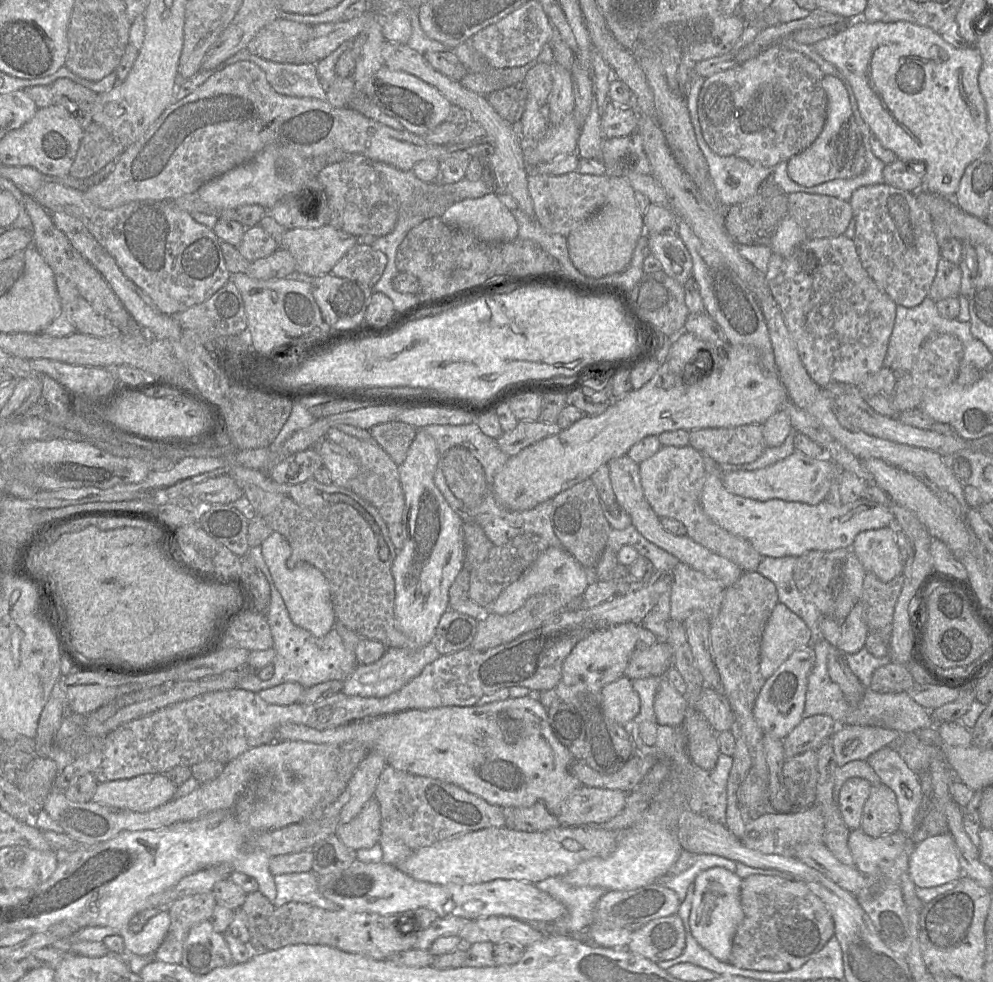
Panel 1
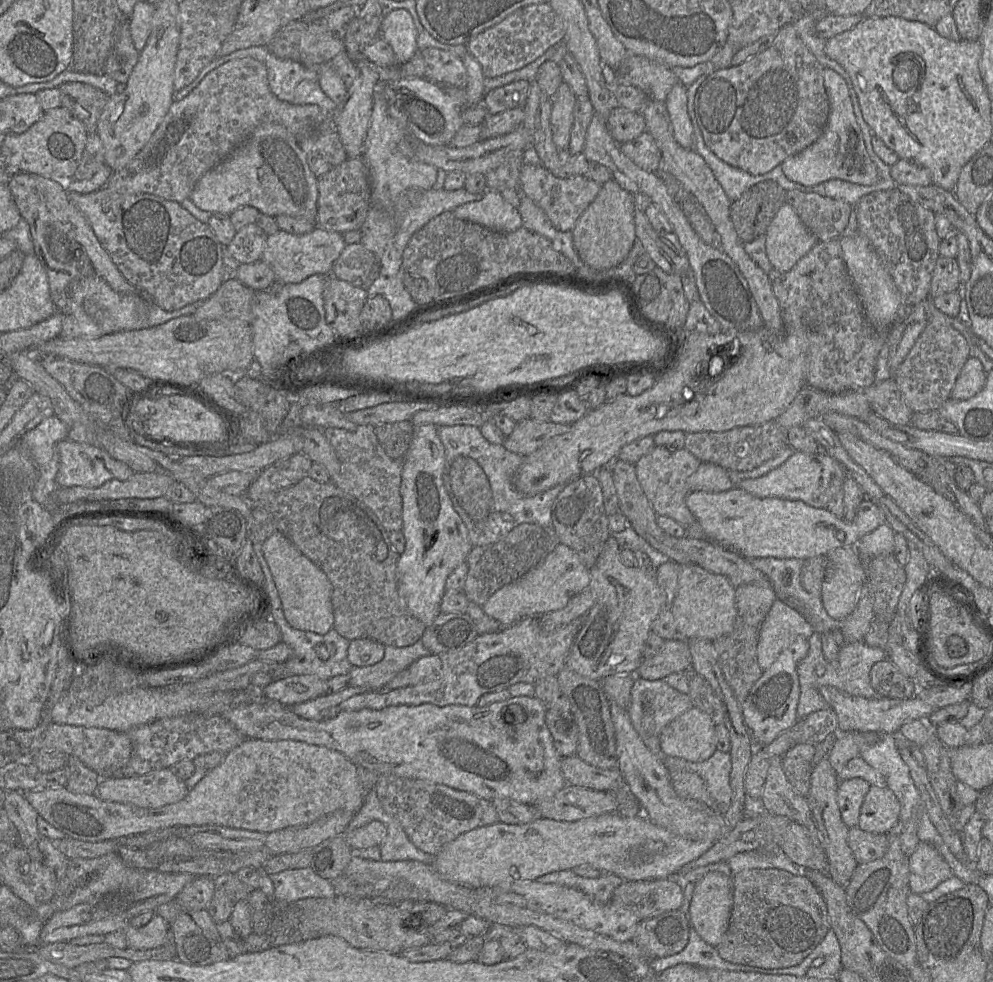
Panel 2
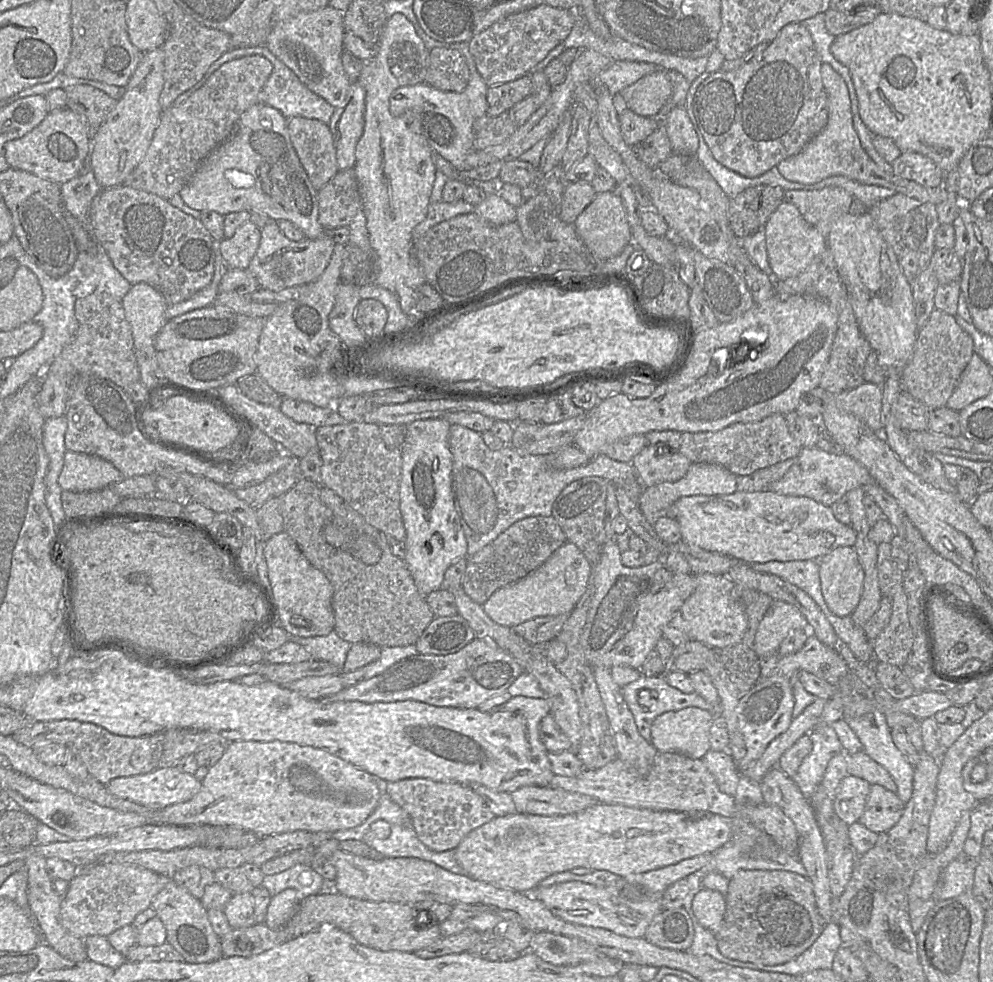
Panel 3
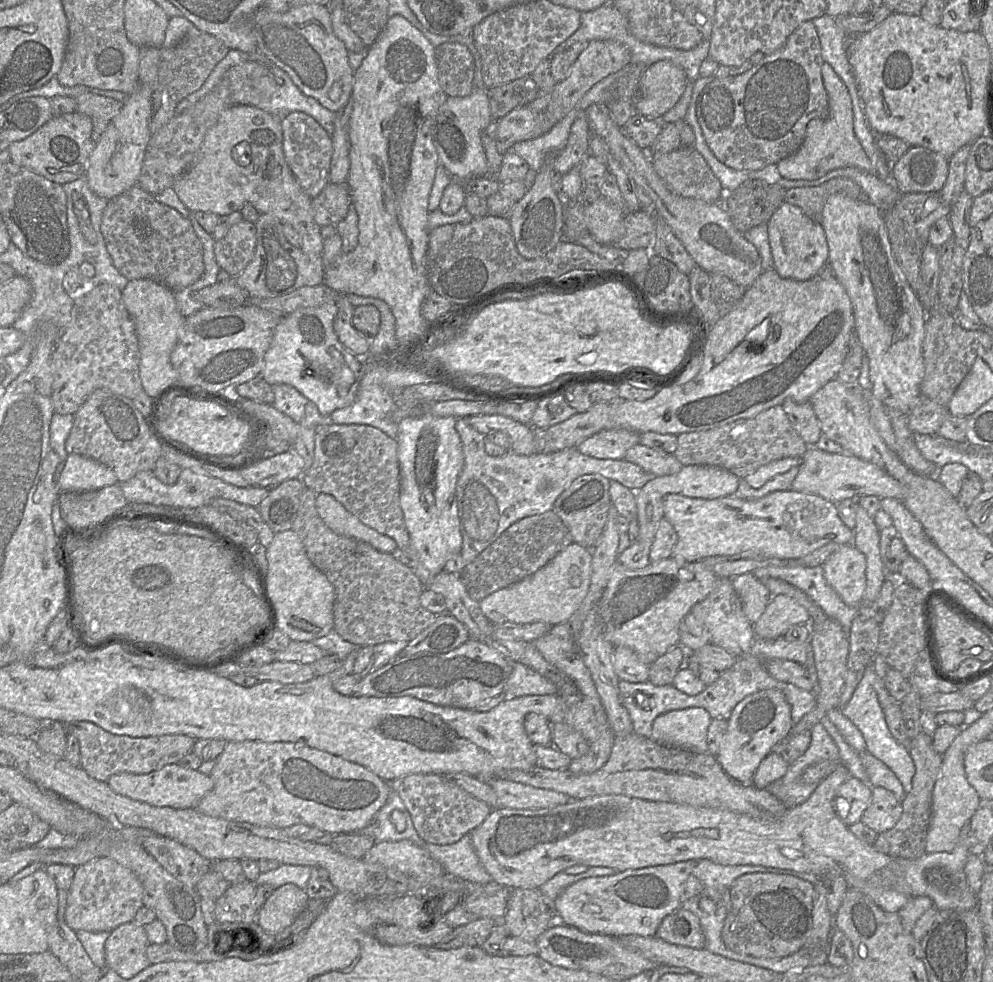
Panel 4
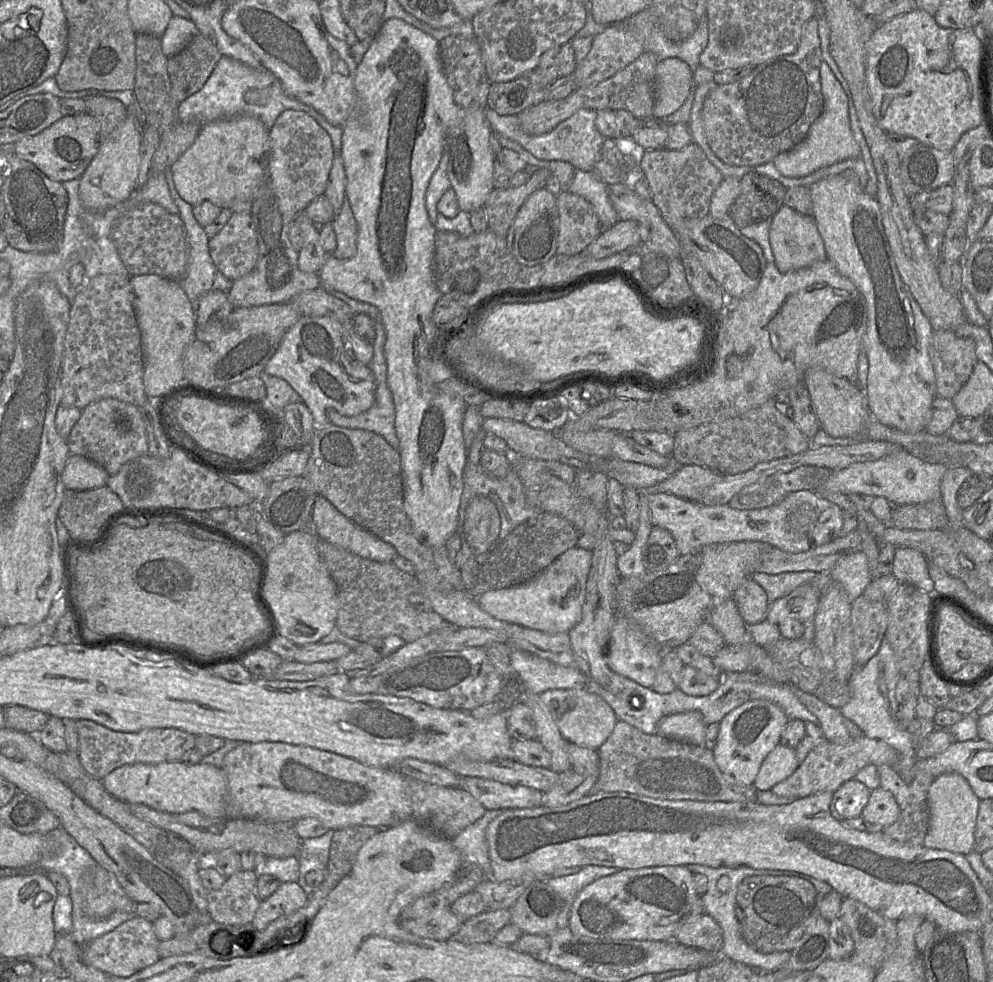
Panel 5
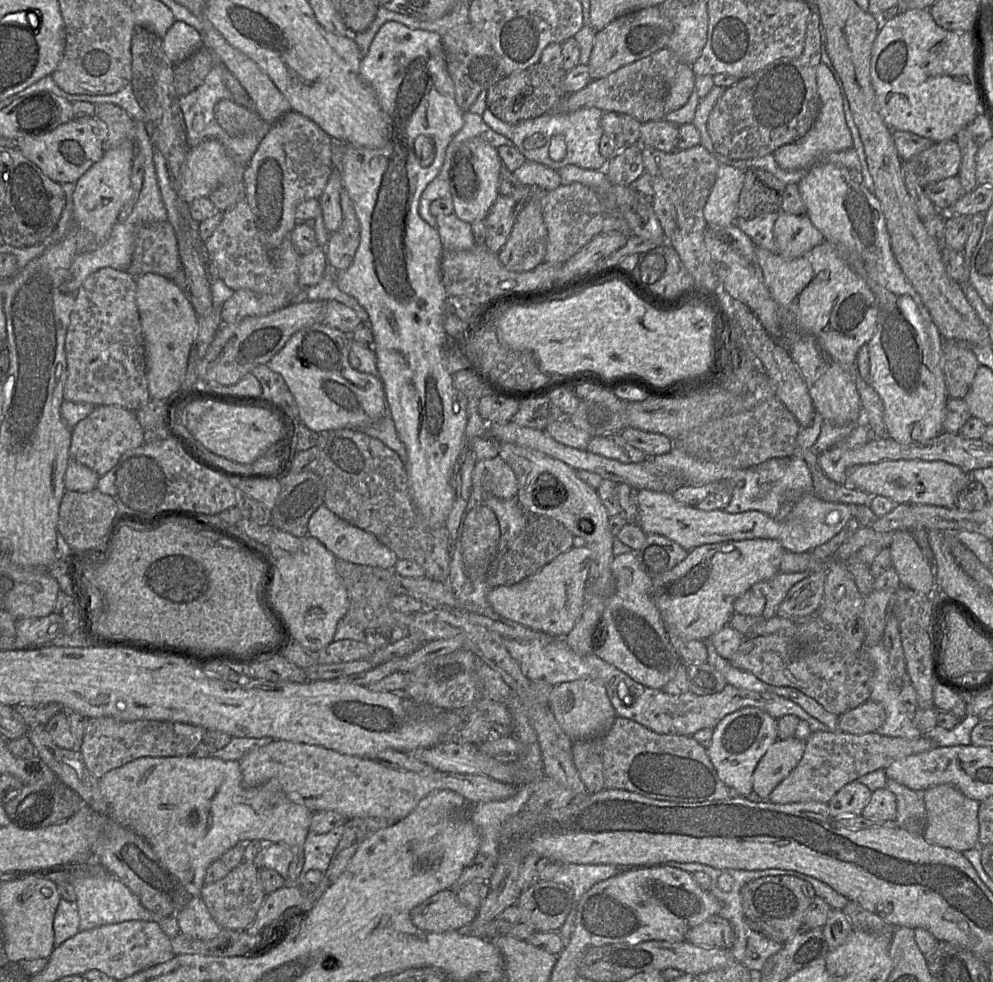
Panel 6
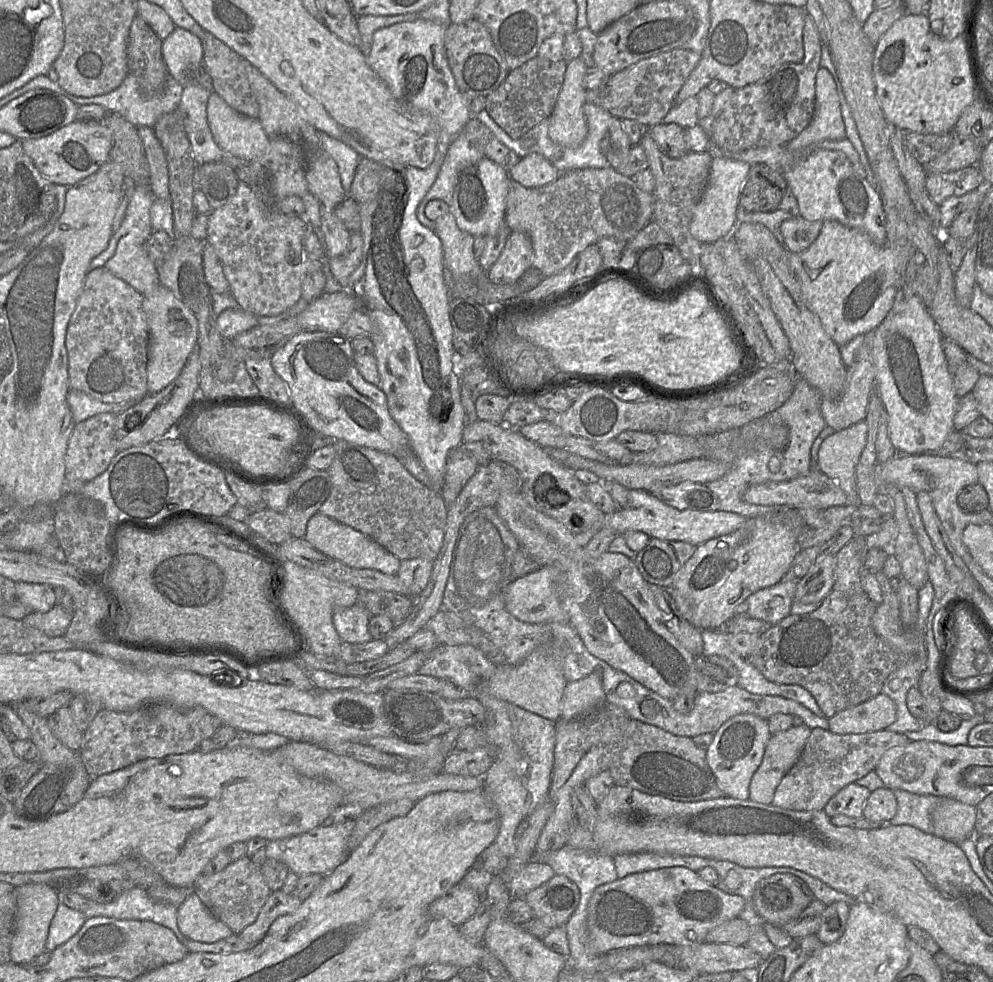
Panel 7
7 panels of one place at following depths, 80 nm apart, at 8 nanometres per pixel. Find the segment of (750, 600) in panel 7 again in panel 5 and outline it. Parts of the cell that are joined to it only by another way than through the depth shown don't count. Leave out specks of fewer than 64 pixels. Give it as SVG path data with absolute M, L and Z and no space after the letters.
M814 571L785 572L775 575L756 572L752 578L765 590L769 607L771 603L785 597L801 585L809 584L822 592L833 582L829 573Z

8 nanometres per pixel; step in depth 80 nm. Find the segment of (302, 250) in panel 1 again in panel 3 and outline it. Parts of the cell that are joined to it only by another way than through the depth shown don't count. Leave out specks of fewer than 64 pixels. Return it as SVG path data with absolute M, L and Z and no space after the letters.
M269 220L261 229L261 239L258 249L247 270L255 276L260 289L277 292L295 286L306 285L318 279L324 272L331 259L335 244L335 241L325 234L325 229L324 234L316 239L304 238L301 241L292 241L282 233L277 221Z

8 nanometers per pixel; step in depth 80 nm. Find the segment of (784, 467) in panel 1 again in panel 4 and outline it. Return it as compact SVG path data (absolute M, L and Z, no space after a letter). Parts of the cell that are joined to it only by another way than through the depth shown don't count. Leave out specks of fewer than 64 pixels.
M810 446L802 456L791 490L815 494L833 503L864 495L873 495L880 499L895 498L901 501L906 496L906 488L875 464L849 453L830 453L816 446Z

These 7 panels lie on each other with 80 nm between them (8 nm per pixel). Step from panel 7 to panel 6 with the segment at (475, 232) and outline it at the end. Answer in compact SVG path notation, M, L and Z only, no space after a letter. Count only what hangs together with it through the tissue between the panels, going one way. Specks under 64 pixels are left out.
M471 138L461 144L450 169L450 191L454 214L461 220L473 223L485 220L490 208L500 195L499 177L502 161L497 150L482 138Z

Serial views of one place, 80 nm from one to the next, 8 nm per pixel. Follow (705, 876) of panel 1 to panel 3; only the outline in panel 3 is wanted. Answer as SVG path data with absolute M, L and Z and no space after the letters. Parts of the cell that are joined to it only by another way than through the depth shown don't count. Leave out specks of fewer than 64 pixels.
M701 888L692 901L698 922L714 934L719 930L726 911L726 897L716 890Z

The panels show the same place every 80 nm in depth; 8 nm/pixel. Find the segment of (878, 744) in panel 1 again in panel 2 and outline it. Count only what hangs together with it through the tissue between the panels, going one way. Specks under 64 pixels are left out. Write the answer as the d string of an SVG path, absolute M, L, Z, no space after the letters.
M838 732L836 742L828 754L836 774L838 775L851 759L860 756L861 751L876 742L880 736L881 734L877 733Z

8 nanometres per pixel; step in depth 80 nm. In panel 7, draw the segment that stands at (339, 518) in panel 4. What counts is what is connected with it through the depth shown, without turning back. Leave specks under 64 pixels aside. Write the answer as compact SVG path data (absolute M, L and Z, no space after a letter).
M319 512L308 521L304 539L326 557L362 569L375 569L387 575L397 575L400 559L362 532Z

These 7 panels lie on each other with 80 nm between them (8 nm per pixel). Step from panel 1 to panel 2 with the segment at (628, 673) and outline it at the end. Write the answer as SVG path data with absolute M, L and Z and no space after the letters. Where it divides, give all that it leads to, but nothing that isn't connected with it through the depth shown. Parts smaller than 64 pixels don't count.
M666 640L658 654L643 659L635 675L646 680L660 680L675 672L688 671L691 666L692 656L688 640Z

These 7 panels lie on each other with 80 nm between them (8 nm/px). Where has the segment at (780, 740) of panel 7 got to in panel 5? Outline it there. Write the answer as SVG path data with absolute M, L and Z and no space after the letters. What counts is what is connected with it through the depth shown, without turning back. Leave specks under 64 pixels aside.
M779 743L763 760L753 787L756 791L770 791L775 785L791 776L798 767L795 749Z

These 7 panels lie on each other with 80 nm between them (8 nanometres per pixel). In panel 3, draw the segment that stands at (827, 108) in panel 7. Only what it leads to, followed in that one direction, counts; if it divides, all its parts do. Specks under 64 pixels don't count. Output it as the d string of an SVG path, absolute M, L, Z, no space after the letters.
M822 63L821 76L828 98L828 121L822 131L801 152L782 160L777 165L780 174L788 181L805 185L816 184L831 176L844 176L863 184L889 188L920 202L934 205L943 202L946 199L943 185L926 187L912 180L888 175L873 162L861 146L860 139L854 129L851 101L844 79L828 63Z

